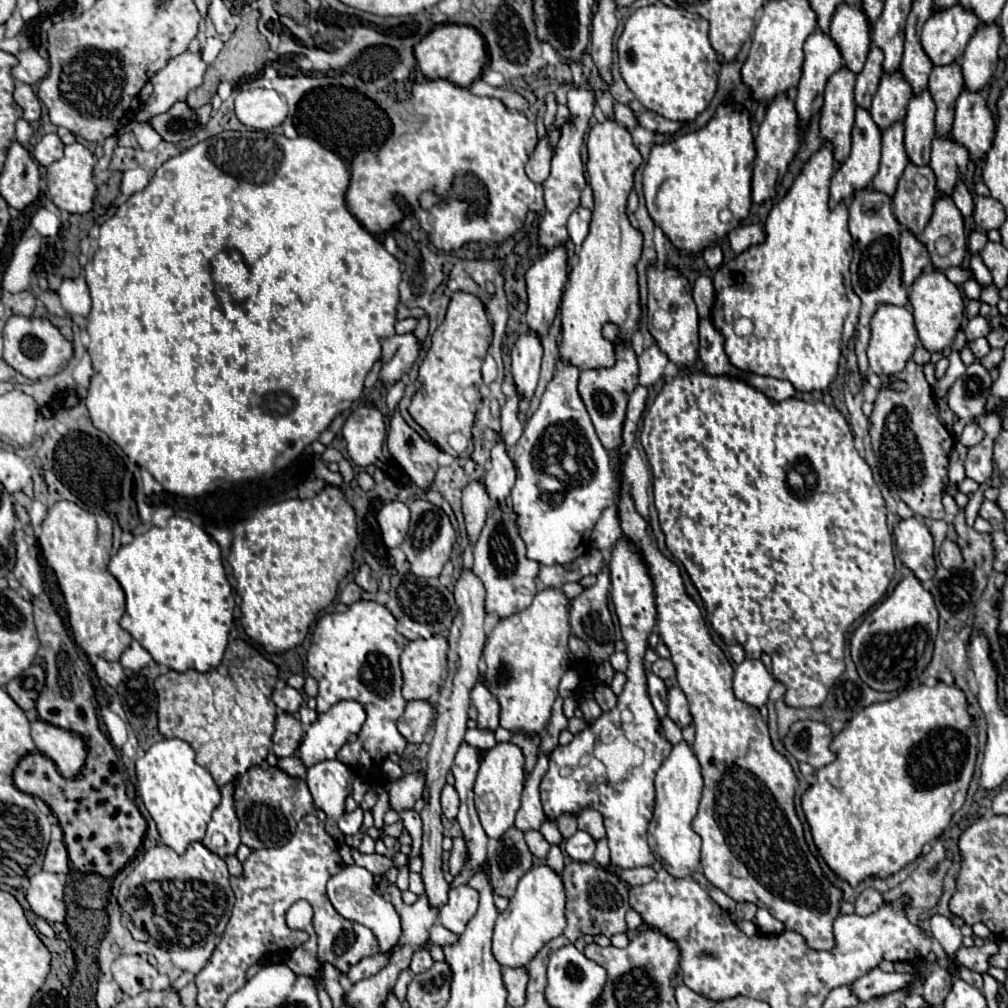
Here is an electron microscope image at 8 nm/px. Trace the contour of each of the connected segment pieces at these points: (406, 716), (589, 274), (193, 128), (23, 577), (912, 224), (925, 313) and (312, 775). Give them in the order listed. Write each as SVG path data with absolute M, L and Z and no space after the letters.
M414 700L406 704L406 710L398 720L398 730L408 744L420 744L428 734L432 722L434 722L432 706L428 702Z
M616 122L596 124L588 134L588 184L594 190L594 210L590 234L582 250L572 258L568 284L562 296L560 320L562 336L558 344L560 358L572 362L580 370L596 366L612 366L616 362L616 346L602 336L604 322L620 326L620 342L630 342L640 330L640 296L636 264L642 254L642 232L634 228L626 214L626 200L634 186L634 172L642 162L640 152L632 144L632 136Z
M176 102L166 114L154 116L150 124L166 142L188 140L200 128L196 112L186 102Z
M20 528L14 530L14 542L16 542L16 566L12 572L16 580L30 592L30 596L38 596L42 594L40 564L30 556L28 546L24 542L24 532Z
M910 162L898 180L894 194L894 214L912 234L920 234L932 216L936 200L936 176L930 166Z
M926 268L920 274L920 278L916 278L916 282L910 286L910 308L914 314L920 344L926 350L930 352L944 350L954 342L954 336L960 330L964 318L964 300L958 286L954 286L952 282L948 282L948 278L944 278L944 272L936 268Z
M324 760L308 768L306 784L314 798L316 808L326 812L325 829L337 842L339 854L346 864L354 864L350 856L350 847L344 841L344 835L337 827L337 821L344 814L344 800L352 792L354 772L350 766L338 760Z

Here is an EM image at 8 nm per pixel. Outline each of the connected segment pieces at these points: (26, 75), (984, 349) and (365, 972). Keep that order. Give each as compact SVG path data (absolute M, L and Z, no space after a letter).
M22 50L18 56L18 66L12 68L12 76L26 84L36 84L48 74L48 62L40 58L36 50Z
M978 338L978 340L974 340L974 342L970 344L970 348L972 348L972 352L974 352L974 356L976 356L978 360L984 358L984 356L990 352L990 344L988 344L986 338Z
M388 952L384 954L374 954L370 958L362 958L356 966L352 966L352 970L348 970L348 974L342 974L344 978L348 978L352 984L364 980L364 978L370 978L372 974L376 974L388 960Z

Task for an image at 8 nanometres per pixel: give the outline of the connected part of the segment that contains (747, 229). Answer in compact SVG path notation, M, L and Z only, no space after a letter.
M756 224L738 226L728 234L728 242L730 242L730 248L734 254L742 254L744 250L748 250L748 246L764 242L764 232Z

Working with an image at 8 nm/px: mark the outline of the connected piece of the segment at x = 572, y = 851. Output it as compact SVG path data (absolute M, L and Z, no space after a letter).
M578 830L572 838L568 838L564 842L564 848L566 848L566 854L572 860L592 862L594 860L594 850L596 850L596 840L588 832Z

